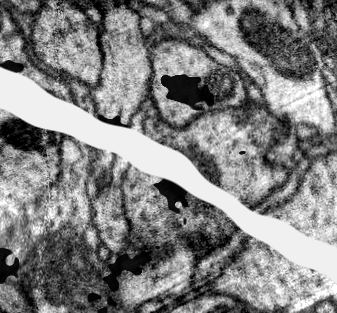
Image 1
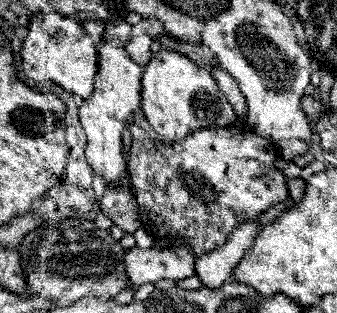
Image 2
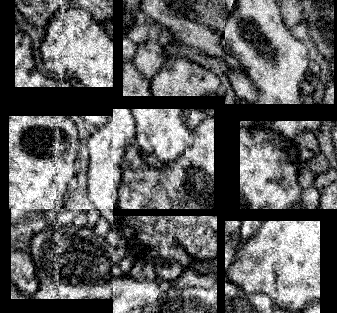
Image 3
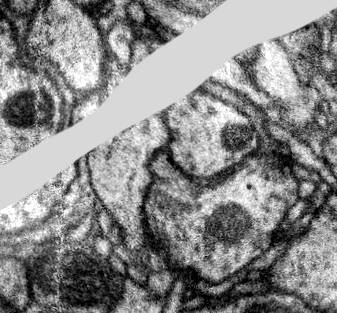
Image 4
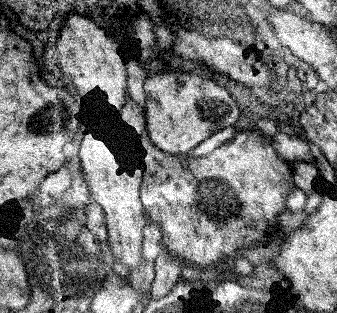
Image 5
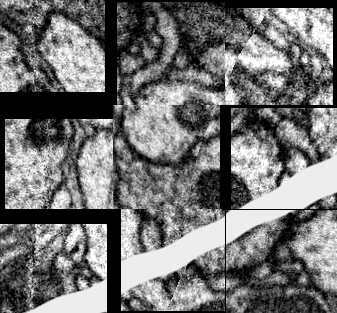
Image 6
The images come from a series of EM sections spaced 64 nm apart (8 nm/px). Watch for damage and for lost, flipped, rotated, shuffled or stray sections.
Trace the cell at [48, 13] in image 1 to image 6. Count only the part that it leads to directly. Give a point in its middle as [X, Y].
[81, 64]

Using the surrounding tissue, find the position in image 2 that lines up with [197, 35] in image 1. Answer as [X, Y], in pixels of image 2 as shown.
[190, 42]

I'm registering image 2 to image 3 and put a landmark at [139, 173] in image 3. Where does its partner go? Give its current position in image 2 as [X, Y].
[150, 155]

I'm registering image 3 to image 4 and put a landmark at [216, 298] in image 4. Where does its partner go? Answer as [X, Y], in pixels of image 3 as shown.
[203, 275]

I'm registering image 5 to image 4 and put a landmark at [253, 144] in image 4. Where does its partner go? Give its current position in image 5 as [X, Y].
[231, 118]

